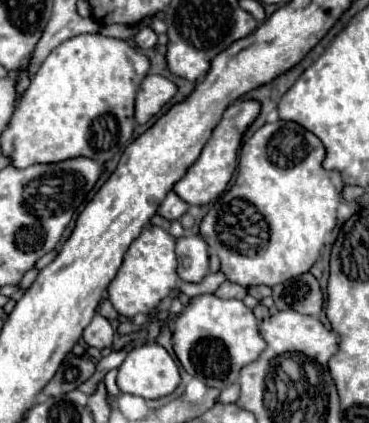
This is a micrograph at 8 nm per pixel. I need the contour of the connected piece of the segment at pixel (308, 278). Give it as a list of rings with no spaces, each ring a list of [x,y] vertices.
[[[311,272],[275,284],[273,300],[279,310],[297,310],[309,316],[319,316],[323,310],[323,292],[319,280]]]

